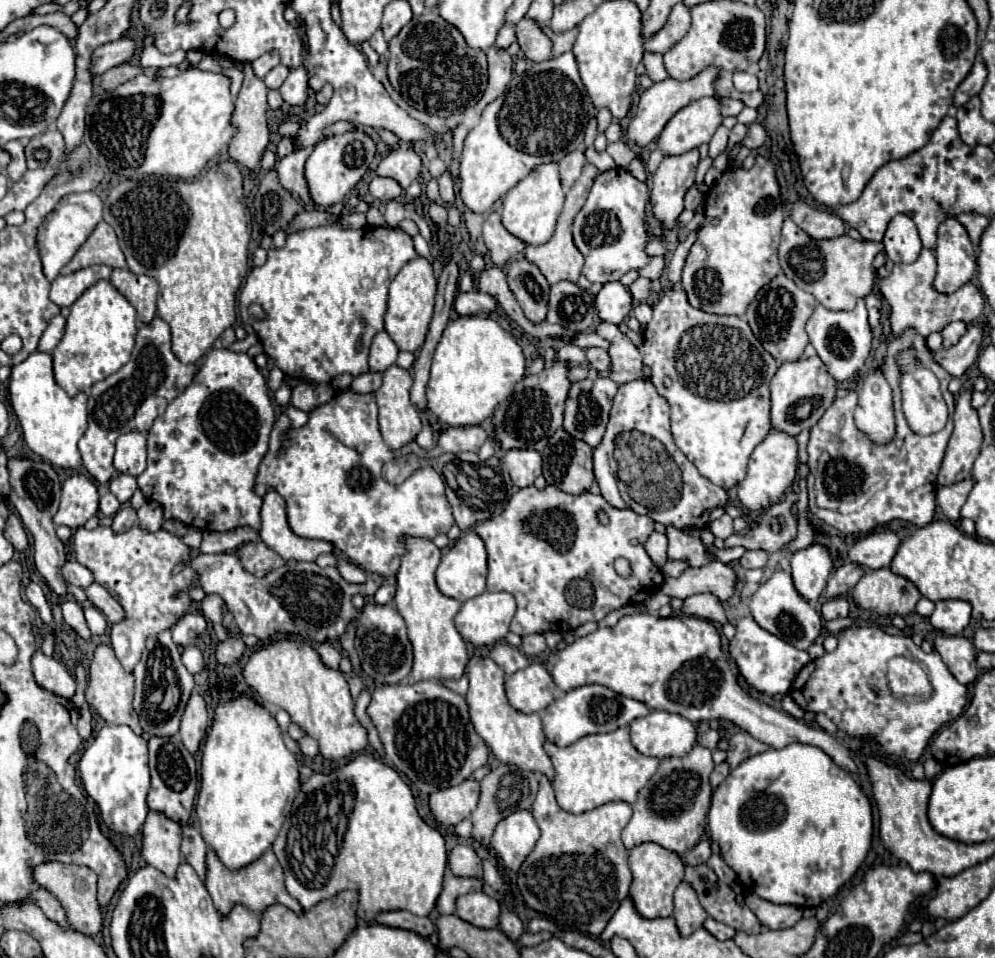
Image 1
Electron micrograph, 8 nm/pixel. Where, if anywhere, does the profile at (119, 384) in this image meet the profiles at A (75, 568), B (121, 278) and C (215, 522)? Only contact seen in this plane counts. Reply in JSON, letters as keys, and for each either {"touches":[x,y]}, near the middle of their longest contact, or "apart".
{"A":"apart","B":{"touches":[148,322]},"C":{"touches":[175,397]}}

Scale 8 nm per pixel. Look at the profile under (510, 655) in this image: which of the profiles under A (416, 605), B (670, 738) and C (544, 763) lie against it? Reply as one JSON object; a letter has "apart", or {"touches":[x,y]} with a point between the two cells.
{"A":"apart","B":"apart","C":{"touches":[497,664]}}

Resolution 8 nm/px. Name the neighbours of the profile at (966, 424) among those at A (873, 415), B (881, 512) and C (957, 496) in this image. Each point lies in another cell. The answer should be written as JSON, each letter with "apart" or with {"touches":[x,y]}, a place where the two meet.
{"A":"apart","B":{"touches":[951,431]},"C":{"touches":[953,483]}}

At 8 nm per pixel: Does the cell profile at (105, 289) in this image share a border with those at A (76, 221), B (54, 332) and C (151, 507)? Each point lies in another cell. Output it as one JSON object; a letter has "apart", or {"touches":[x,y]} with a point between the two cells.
{"A":"apart","B":{"touches":[62,336]},"C":"apart"}

